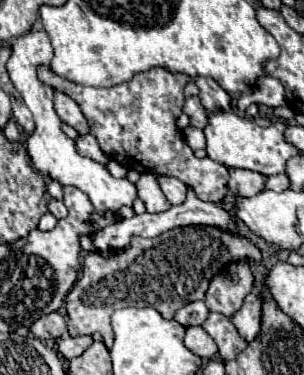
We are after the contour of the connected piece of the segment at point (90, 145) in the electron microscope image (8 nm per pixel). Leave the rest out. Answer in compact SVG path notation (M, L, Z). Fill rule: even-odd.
M86 133L86 135L78 135L76 149L78 149L78 153L80 153L80 155L90 157L90 159L94 159L94 161L98 161L98 163L102 163L102 165L106 165L106 161L108 161L108 157L106 157L106 155L102 153L102 149L98 147L96 137L94 137L94 135L90 135L90 133Z

